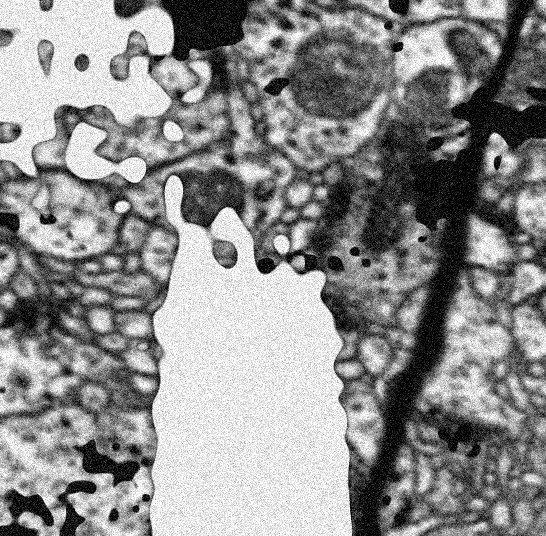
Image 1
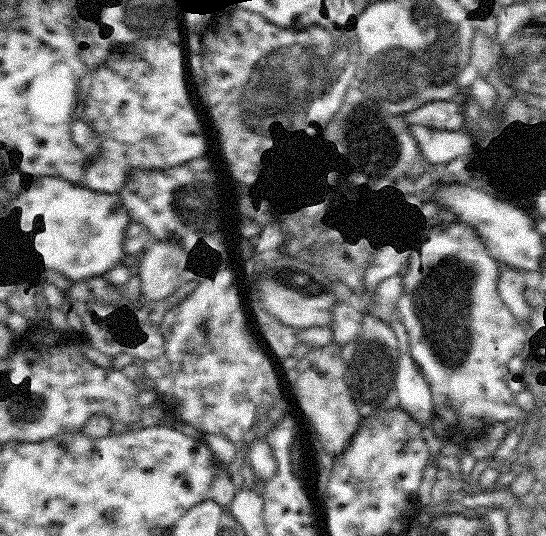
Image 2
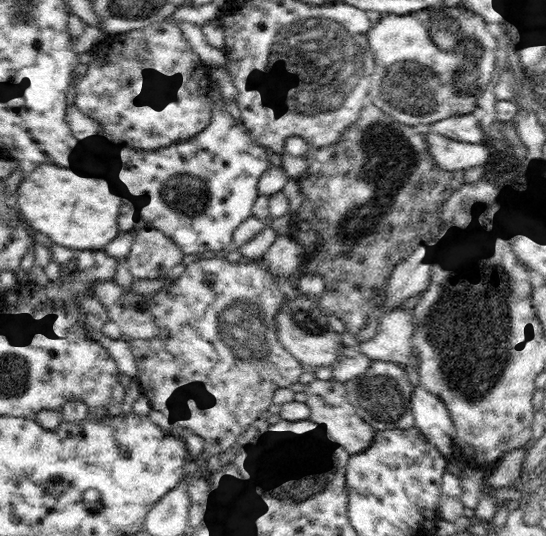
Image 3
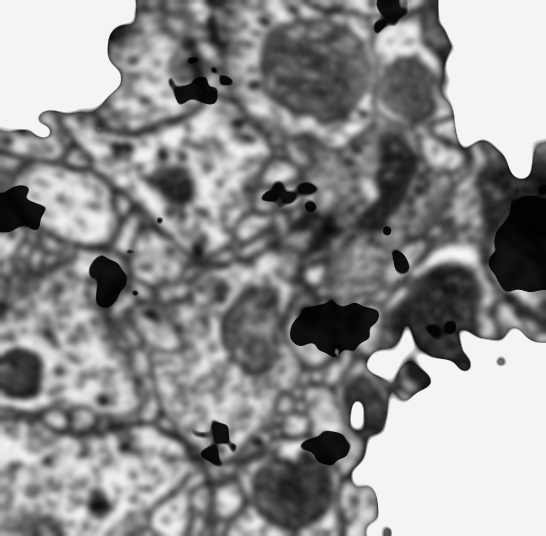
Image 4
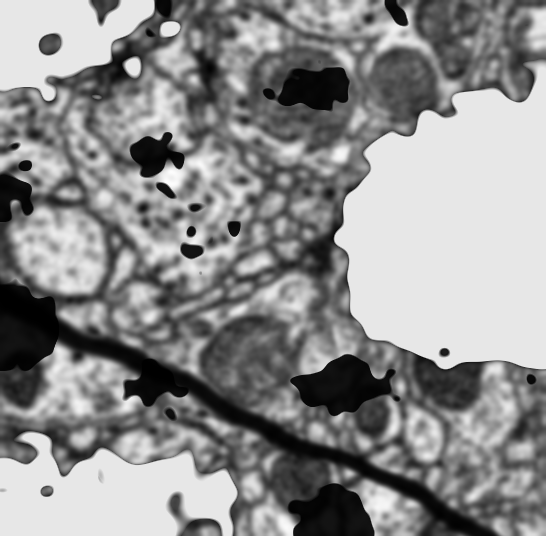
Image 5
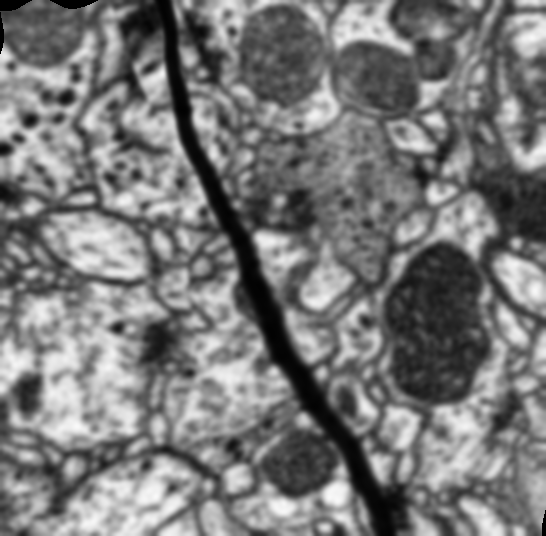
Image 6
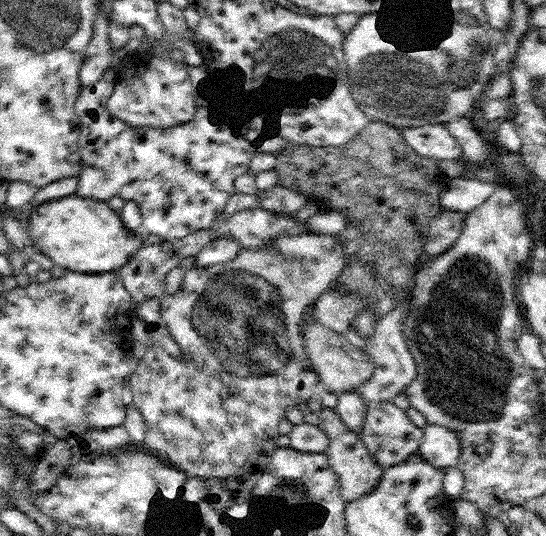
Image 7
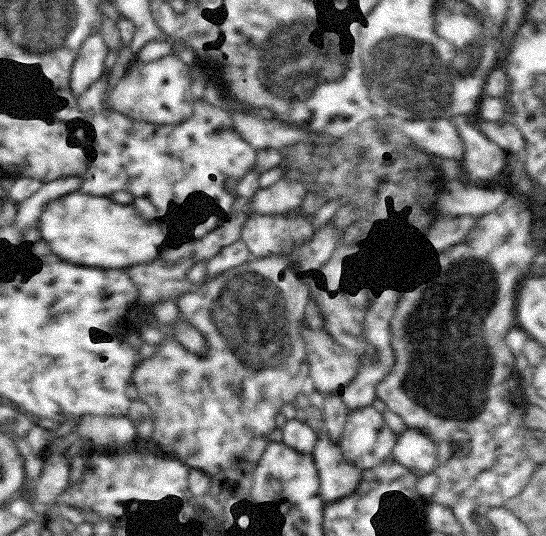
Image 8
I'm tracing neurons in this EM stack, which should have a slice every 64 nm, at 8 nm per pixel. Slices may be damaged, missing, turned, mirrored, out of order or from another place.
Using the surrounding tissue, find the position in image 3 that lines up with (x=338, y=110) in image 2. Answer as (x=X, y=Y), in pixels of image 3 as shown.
(x=350, y=121)

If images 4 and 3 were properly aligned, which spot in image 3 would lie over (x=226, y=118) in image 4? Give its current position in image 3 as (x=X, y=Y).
(x=231, y=131)

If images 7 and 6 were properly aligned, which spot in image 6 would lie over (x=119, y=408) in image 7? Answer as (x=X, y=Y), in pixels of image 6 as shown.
(x=141, y=419)

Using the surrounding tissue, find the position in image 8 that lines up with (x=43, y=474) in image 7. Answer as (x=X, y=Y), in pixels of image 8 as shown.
(x=53, y=468)

